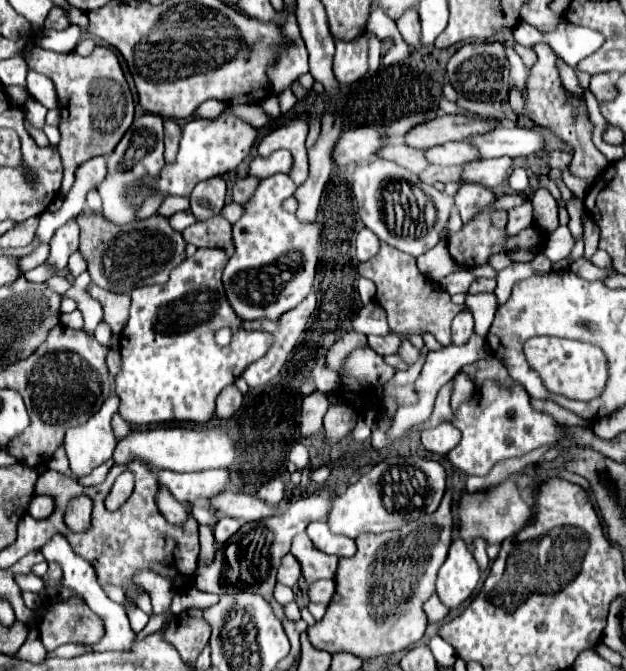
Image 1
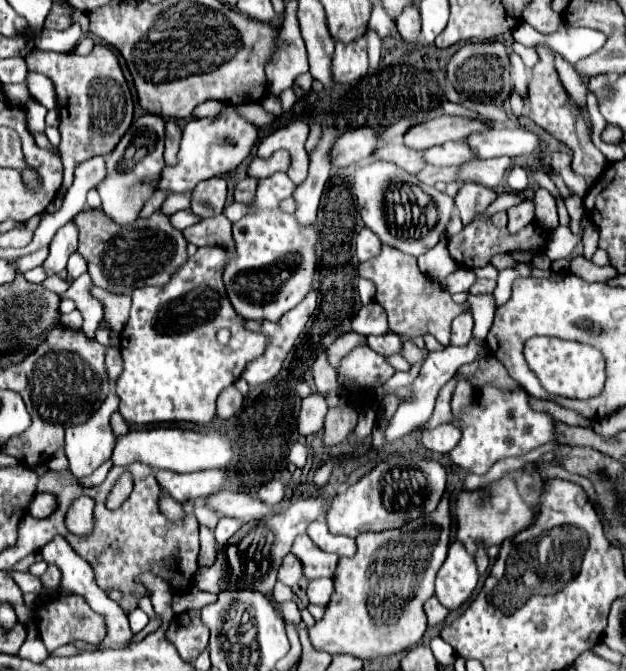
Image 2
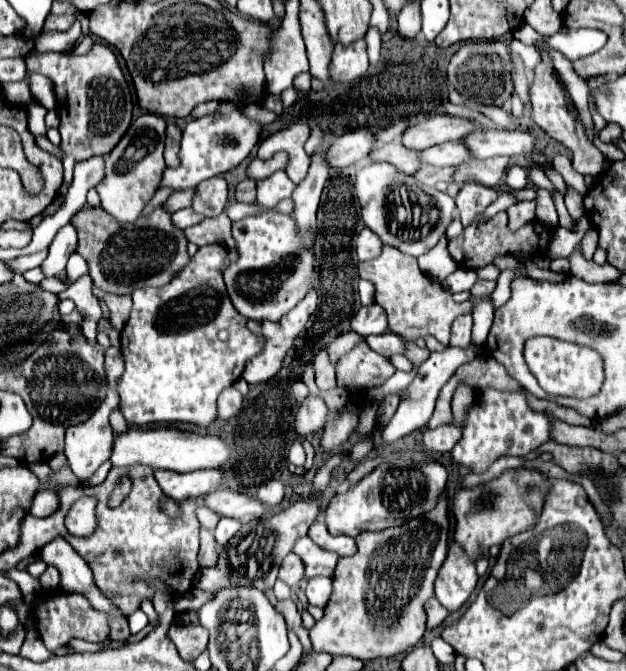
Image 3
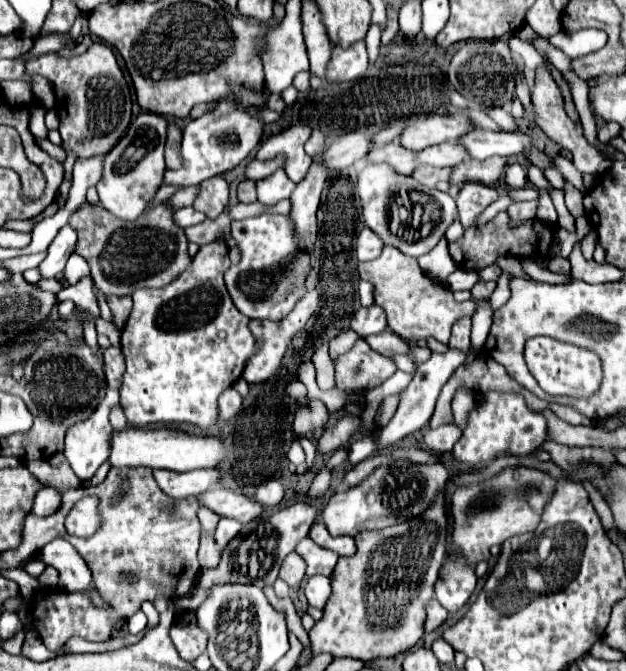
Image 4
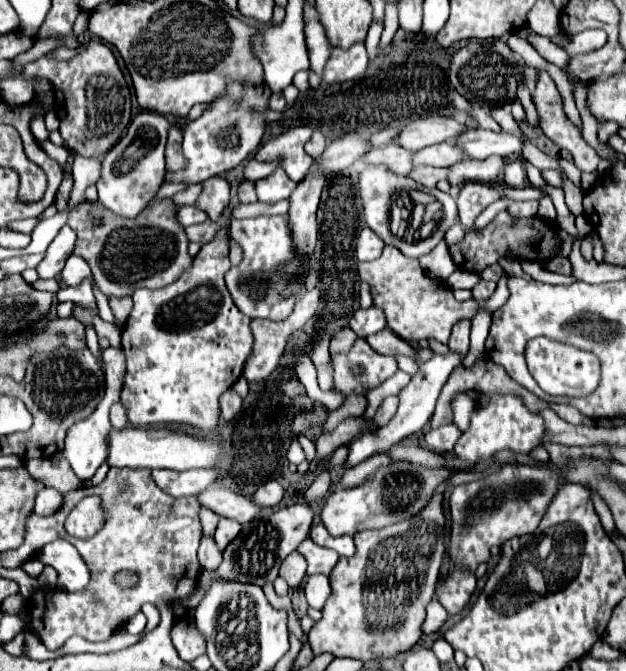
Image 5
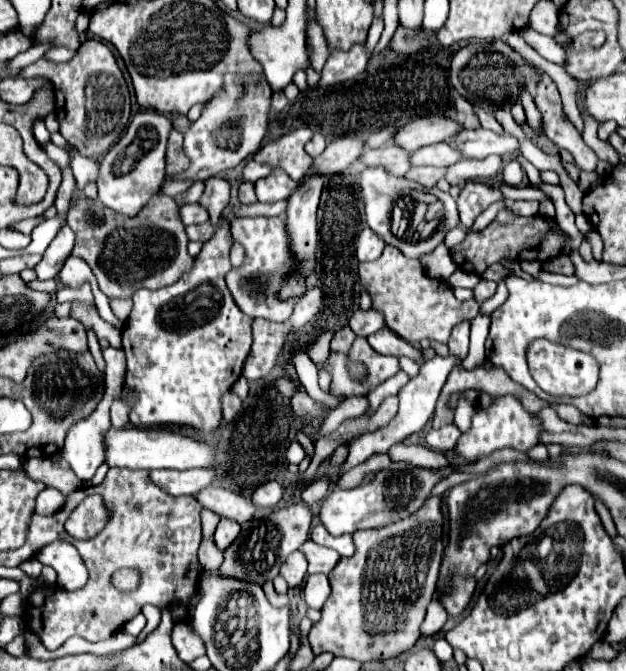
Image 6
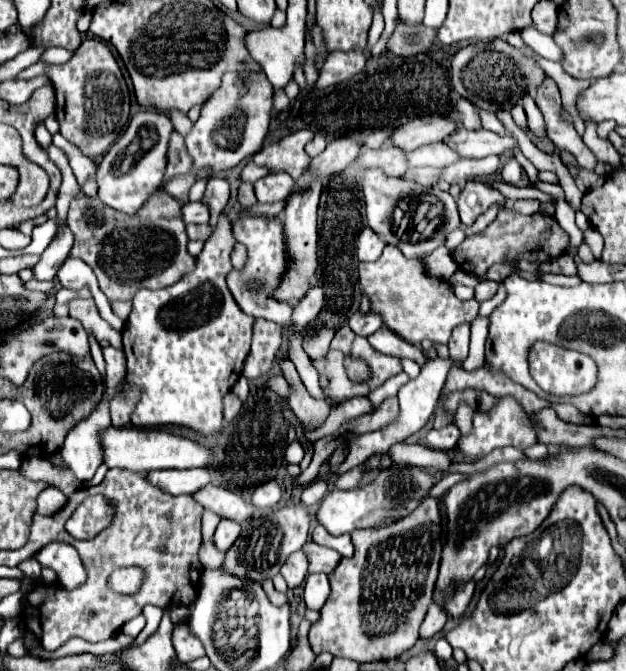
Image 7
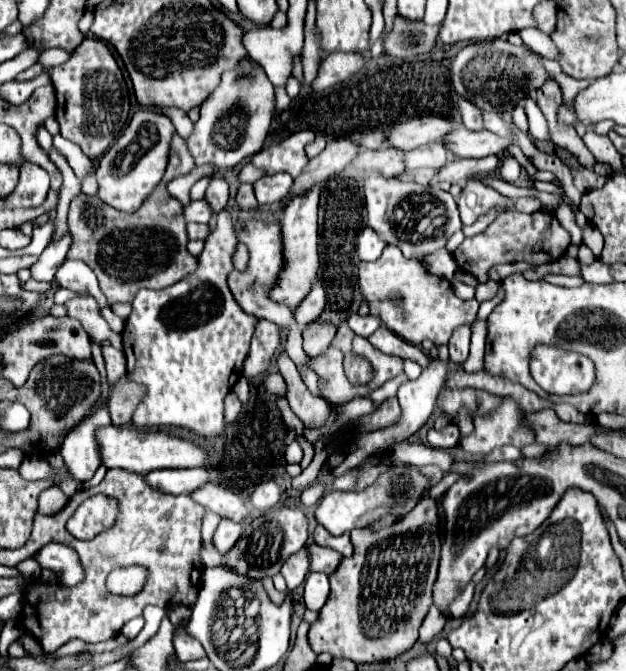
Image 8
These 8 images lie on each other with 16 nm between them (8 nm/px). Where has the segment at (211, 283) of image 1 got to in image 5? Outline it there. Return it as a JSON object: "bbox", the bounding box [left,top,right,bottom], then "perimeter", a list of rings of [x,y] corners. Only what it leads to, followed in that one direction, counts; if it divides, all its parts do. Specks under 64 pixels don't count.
{"bbox":[120,228,254,432],"perimeter":[[[222,228],[216,238],[212,238],[208,244],[202,246],[198,256],[194,258],[194,264],[192,264],[190,272],[184,272],[184,276],[180,276],[174,284],[164,286],[160,290],[140,288],[140,290],[134,292],[134,296],[132,296],[134,298],[134,308],[132,308],[132,314],[130,314],[128,322],[122,328],[122,350],[126,354],[128,368],[126,368],[126,376],[124,376],[124,386],[122,386],[122,396],[120,398],[128,406],[128,420],[130,420],[130,424],[134,424],[136,428],[148,426],[148,424],[190,424],[190,426],[196,426],[196,428],[208,432],[208,430],[218,426],[218,420],[220,420],[220,394],[224,394],[242,376],[244,360],[248,360],[248,356],[252,354],[252,342],[254,342],[252,340],[252,332],[250,332],[252,318],[244,316],[236,308],[236,304],[234,304],[226,284],[224,284],[224,274],[230,270],[228,252],[230,252],[230,234]]]}

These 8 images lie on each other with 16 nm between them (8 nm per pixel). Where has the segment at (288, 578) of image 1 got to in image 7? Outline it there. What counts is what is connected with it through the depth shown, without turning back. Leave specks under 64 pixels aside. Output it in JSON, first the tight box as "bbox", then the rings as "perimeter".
{"bbox":[280,550,308,590],"perimeter":[[[298,550],[292,556],[288,556],[288,560],[282,564],[280,574],[286,578],[286,584],[288,584],[290,590],[298,588],[304,582],[306,574],[308,574],[308,558],[306,558],[306,554],[302,550]]]}

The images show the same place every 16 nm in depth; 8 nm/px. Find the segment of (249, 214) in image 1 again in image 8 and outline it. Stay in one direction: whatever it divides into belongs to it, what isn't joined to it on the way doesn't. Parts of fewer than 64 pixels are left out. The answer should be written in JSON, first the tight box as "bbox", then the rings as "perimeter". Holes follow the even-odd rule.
{"bbox":[228,172,294,330],"perimeter":[[[280,172],[270,178],[260,178],[252,186],[254,186],[256,200],[260,204],[274,204],[276,200],[282,200],[288,194],[288,190],[292,186],[292,176]],[[252,220],[246,224],[246,228],[242,230],[238,224],[236,224],[236,234],[238,234],[238,240],[244,242],[248,246],[248,252],[250,252],[250,262],[248,262],[248,268],[244,272],[238,272],[234,270],[230,276],[228,276],[228,286],[230,286],[230,292],[234,294],[236,302],[240,304],[240,308],[256,318],[264,318],[264,320],[270,320],[274,324],[278,324],[280,328],[284,330],[290,330],[294,328],[294,318],[292,318],[292,312],[286,308],[286,306],[280,306],[280,304],[274,304],[270,298],[268,298],[268,292],[270,288],[276,284],[276,276],[282,268],[282,242],[280,242],[280,224],[262,224],[258,220]]]}

